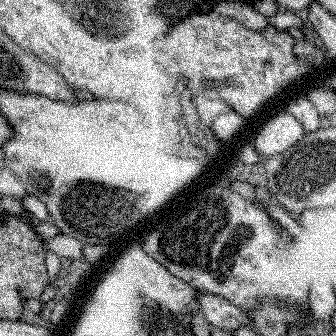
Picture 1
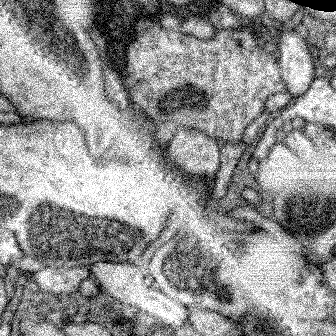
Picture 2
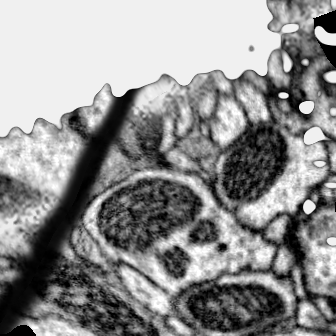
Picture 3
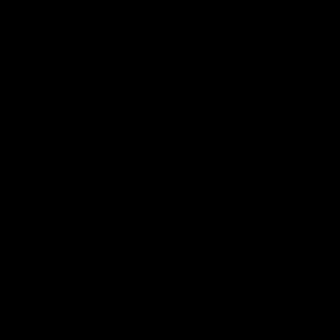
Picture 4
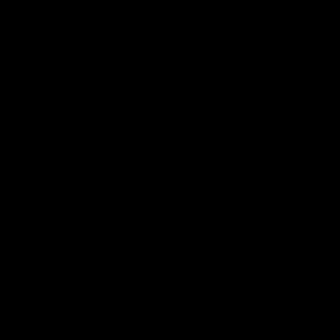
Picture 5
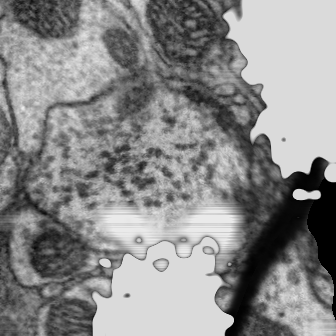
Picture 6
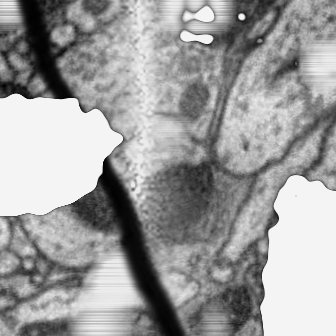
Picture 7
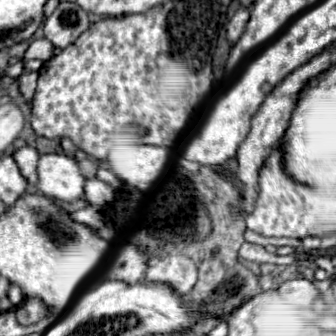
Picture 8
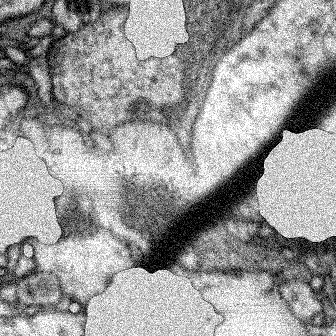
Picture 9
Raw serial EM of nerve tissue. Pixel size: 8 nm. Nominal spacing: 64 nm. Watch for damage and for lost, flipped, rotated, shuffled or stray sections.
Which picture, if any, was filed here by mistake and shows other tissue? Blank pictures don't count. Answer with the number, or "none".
6

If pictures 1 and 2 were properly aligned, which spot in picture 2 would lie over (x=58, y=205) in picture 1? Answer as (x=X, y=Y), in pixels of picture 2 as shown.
(x=21, y=232)

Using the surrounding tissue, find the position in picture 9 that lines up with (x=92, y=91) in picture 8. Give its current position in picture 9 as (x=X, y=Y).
(x=101, y=72)

